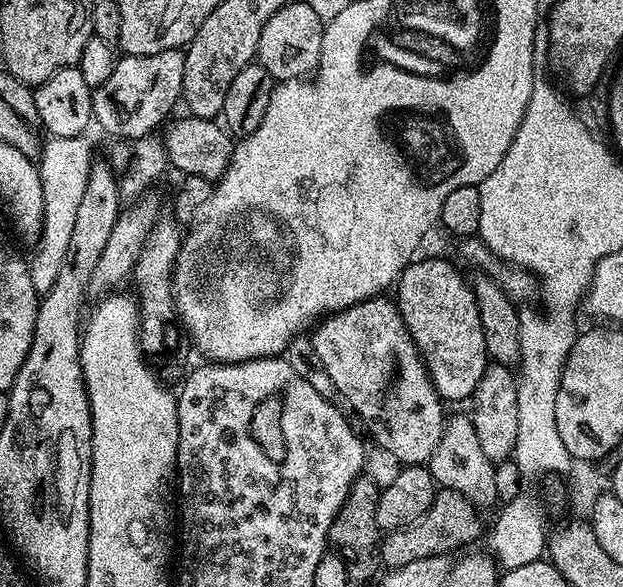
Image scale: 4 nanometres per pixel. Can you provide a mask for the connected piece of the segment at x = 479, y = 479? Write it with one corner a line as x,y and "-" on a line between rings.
451,414
447,418
440,445
436,445
432,457
428,460
428,466
430,476
439,488
451,487
464,493
474,502
475,507
485,509
499,502
496,493
495,464
488,457
484,457
484,448
480,445
480,437
476,437
474,421
469,414

